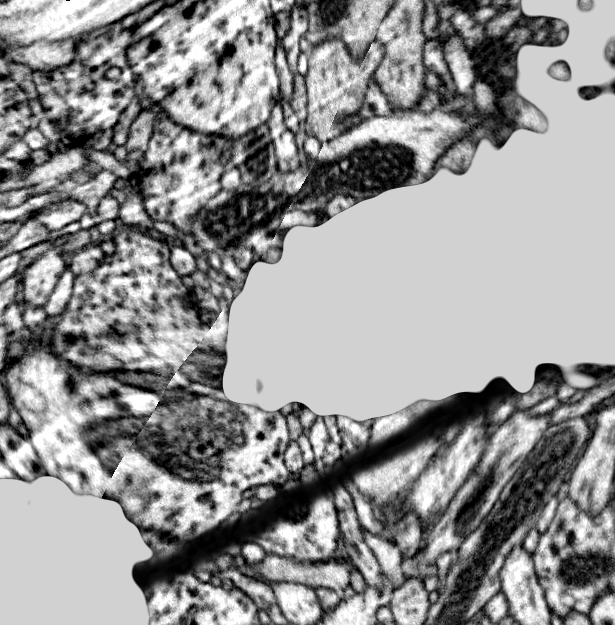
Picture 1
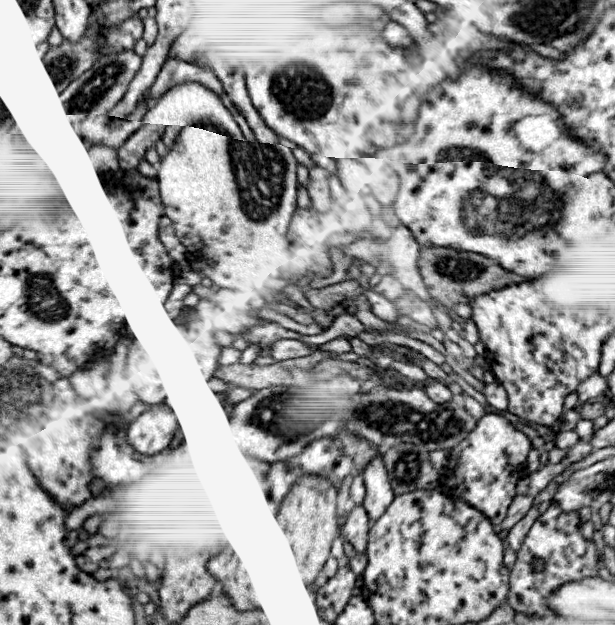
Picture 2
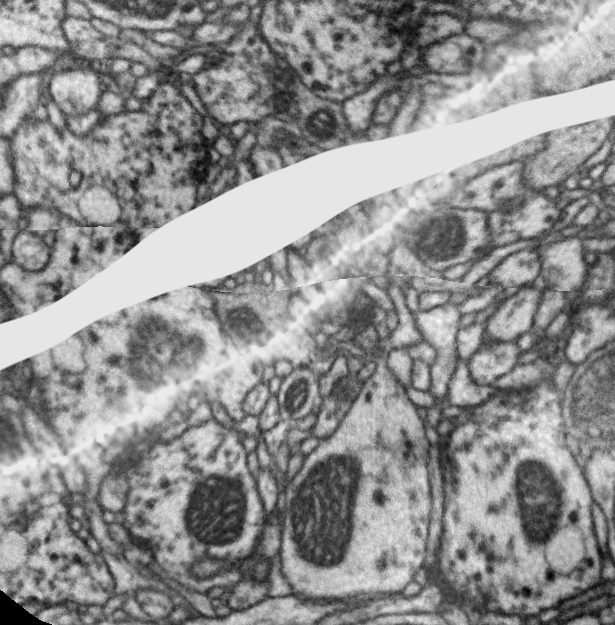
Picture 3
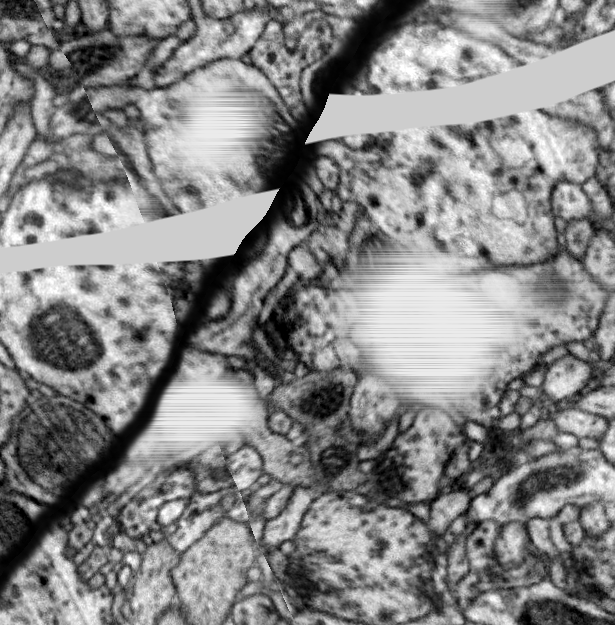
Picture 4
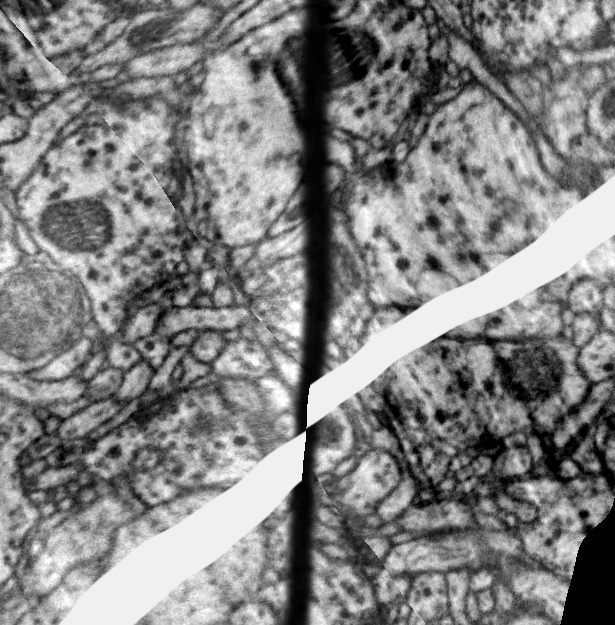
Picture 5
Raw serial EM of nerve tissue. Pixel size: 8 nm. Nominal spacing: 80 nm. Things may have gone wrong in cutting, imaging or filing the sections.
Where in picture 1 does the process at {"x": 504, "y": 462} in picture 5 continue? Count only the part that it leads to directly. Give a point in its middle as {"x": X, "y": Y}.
{"x": 41, "y": 276}

